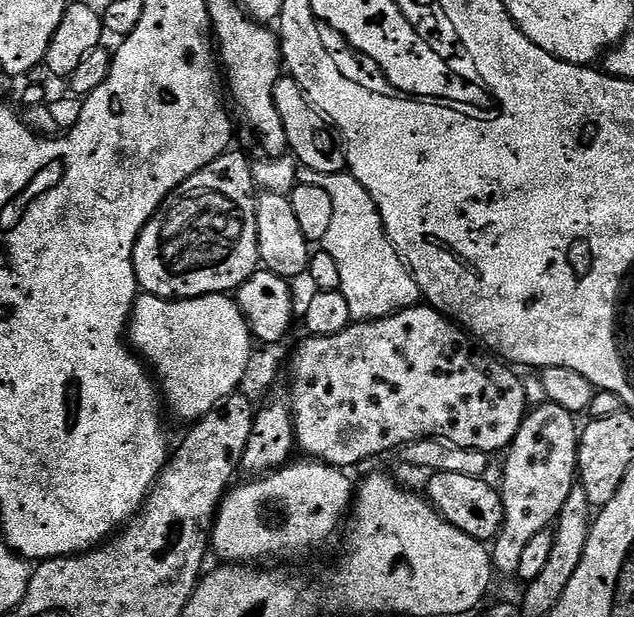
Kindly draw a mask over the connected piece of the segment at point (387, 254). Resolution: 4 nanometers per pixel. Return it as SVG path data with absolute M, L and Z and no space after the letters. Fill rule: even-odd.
M299 168L298 184L304 183L320 187L332 199L332 224L328 226L328 235L324 235L320 245L328 255L332 255L340 271L340 291L344 299L348 299L351 318L355 322L375 321L419 304L423 296L416 279L388 239L376 203L372 203L372 195L360 187L358 180L349 171L321 173Z

